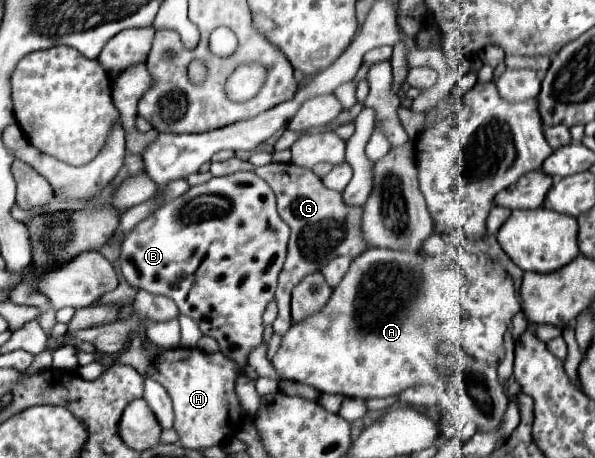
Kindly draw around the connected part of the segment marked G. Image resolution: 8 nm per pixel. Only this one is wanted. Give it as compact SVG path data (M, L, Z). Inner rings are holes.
M233 157L229 161L211 163L209 171L213 177L229 175L233 171L251 171L251 173L259 175L273 189L273 193L277 197L277 211L279 211L281 219L291 229L291 237L289 237L289 245L287 245L287 259L285 259L283 271L279 273L279 287L275 293L279 315L273 323L273 331L277 335L285 335L289 331L289 327L293 325L291 323L291 305L289 305L293 287L301 279L305 279L307 275L321 271L331 259L341 257L341 255L355 259L367 249L365 239L361 237L361 213L363 213L363 209L343 205L341 193L323 187L321 179L313 171L301 169L293 163L269 163L263 167L255 167L249 161Z

